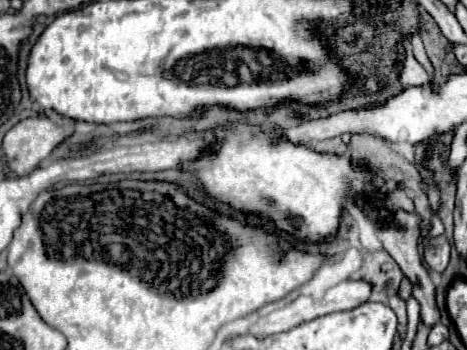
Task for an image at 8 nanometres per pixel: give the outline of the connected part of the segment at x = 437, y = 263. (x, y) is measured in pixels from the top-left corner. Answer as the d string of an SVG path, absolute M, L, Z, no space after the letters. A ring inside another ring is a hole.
M443 235L439 237L433 237L425 243L425 263L429 269L437 271L437 273L443 273L447 263L449 263L449 243Z

